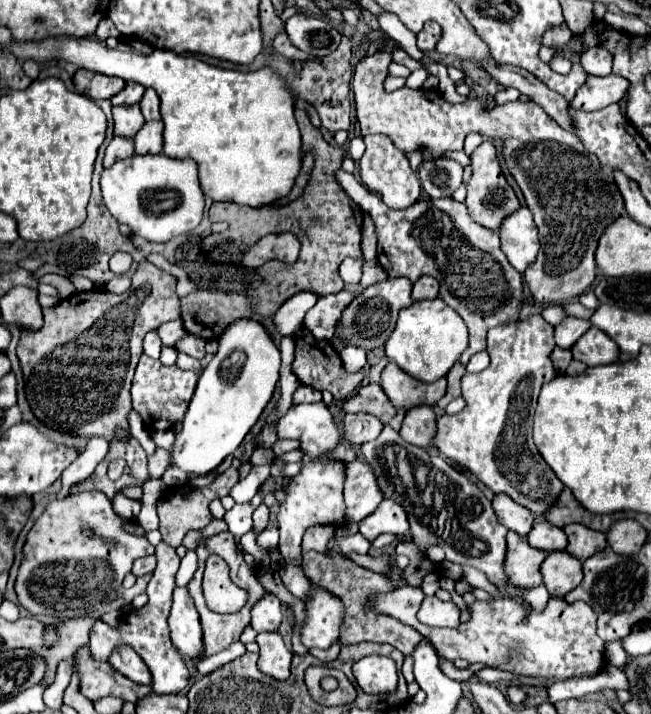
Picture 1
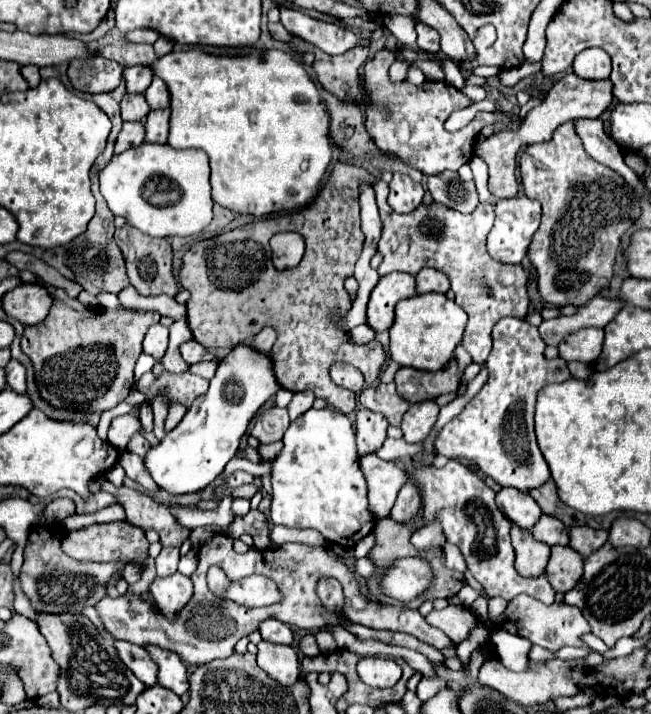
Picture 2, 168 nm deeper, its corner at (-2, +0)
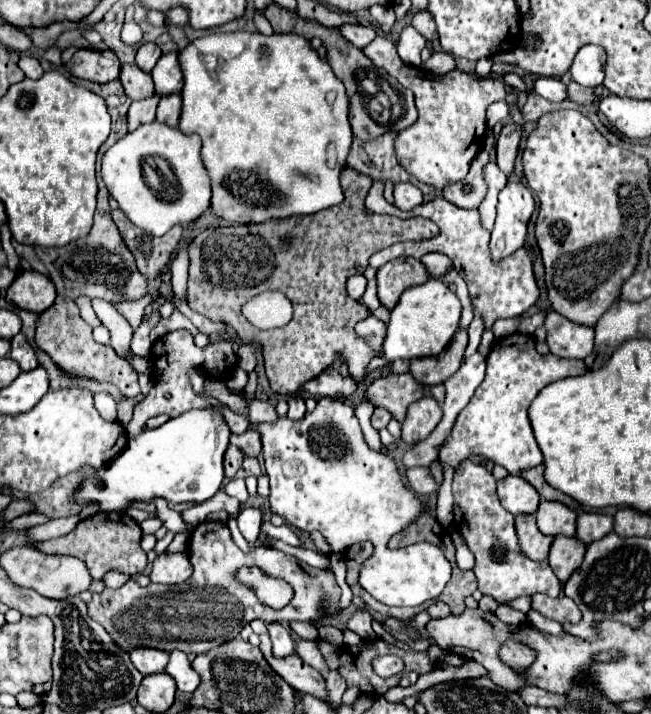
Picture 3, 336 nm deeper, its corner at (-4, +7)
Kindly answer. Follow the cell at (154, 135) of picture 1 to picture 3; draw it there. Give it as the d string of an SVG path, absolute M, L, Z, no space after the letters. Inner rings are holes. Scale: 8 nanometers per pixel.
M181 94L163 96L157 106L157 120L169 126L177 126L181 116Z

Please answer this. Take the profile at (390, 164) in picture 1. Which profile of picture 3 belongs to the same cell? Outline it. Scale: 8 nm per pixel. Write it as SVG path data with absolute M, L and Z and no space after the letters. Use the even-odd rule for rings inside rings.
M395 184L395 206L399 210L413 210L423 202L423 194L417 186L413 184Z

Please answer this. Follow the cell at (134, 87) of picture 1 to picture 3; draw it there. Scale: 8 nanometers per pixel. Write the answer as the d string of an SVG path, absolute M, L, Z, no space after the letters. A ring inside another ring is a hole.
M143 42L141 48L137 50L135 64L137 64L141 70L151 72L159 58L161 58L161 48L159 48L155 42Z

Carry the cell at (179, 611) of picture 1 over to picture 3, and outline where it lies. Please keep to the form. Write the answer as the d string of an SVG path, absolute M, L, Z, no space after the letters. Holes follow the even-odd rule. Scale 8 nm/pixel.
M161 552L153 562L151 582L157 584L181 584L191 576L193 568L185 552Z

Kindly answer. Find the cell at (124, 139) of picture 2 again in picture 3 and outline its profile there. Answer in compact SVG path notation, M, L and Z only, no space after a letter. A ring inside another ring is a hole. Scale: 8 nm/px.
M159 94L147 98L147 100L137 100L131 104L129 108L129 130L135 130L139 128L141 124L145 122L151 122L155 120L155 110L157 110L157 104L159 104Z

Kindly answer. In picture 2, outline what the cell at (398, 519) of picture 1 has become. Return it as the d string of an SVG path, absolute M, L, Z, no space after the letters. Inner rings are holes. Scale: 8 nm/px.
M405 483L397 495L397 501L393 505L393 511L389 513L389 519L395 523L409 523L421 509L421 497L417 489L411 483Z

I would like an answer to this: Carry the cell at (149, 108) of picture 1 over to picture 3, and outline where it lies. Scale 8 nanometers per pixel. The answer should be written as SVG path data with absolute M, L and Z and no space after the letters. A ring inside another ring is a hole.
M169 52L159 58L155 68L151 70L155 82L155 94L167 96L173 92L181 92L183 88L183 72L179 64L179 52Z

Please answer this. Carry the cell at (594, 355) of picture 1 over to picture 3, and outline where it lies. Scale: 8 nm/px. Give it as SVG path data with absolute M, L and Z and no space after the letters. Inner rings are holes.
M549 312L543 326L547 330L547 346L551 354L559 358L583 360L593 352L595 332L591 326L581 326L565 320L557 312Z

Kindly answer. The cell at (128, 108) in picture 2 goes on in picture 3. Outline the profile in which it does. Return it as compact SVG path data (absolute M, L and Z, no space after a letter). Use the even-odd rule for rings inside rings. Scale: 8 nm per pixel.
M121 64L119 80L121 80L121 84L123 84L123 88L125 88L125 92L127 92L127 96L131 100L149 98L151 94L155 94L155 86L153 86L151 74L143 72L135 64Z

